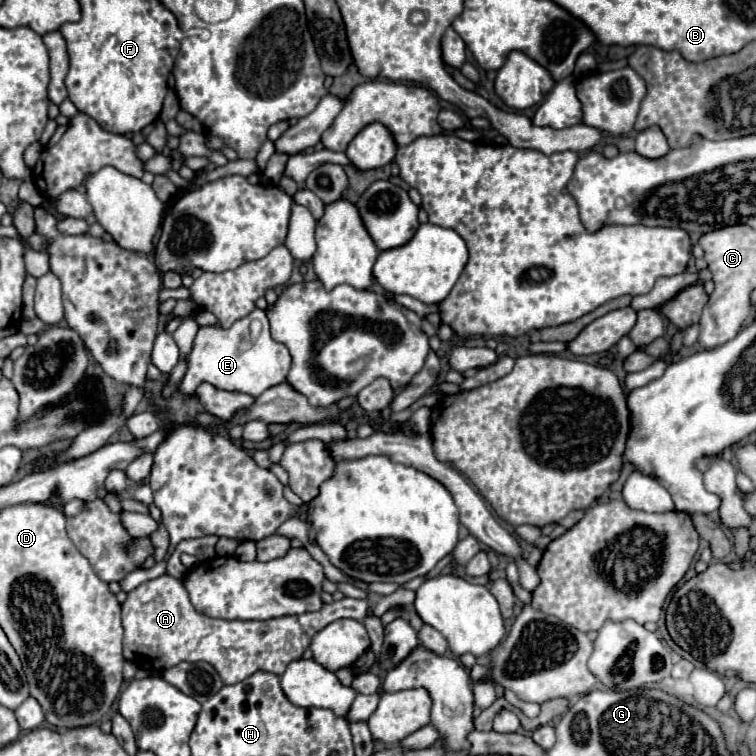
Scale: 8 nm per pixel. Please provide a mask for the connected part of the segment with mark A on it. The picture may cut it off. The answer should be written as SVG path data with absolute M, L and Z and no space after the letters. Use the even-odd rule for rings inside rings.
M163 574L131 590L127 594L127 600L123 602L123 628L125 628L123 656L135 666L145 668L149 672L163 672L179 662L203 660L209 662L219 672L225 684L237 684L255 674L257 670L281 676L291 660L303 656L305 648L309 646L309 642L317 632L321 632L329 622L341 618L355 618L361 624L365 624L371 638L371 650L375 658L381 660L383 624L381 618L369 614L367 600L343 598L339 602L325 604L317 612L305 612L301 616L281 616L263 622L219 620L197 612L189 602L189 594L183 582L169 574ZM289 636L291 636L291 650L285 650Z

